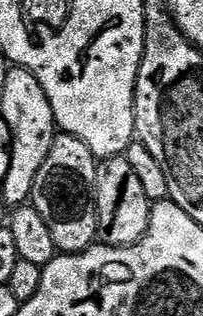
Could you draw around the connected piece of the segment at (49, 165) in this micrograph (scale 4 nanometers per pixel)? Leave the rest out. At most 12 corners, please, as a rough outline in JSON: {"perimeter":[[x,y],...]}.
{"perimeter":[[56,134],[32,183],[56,252],[96,246],[95,155]]}

